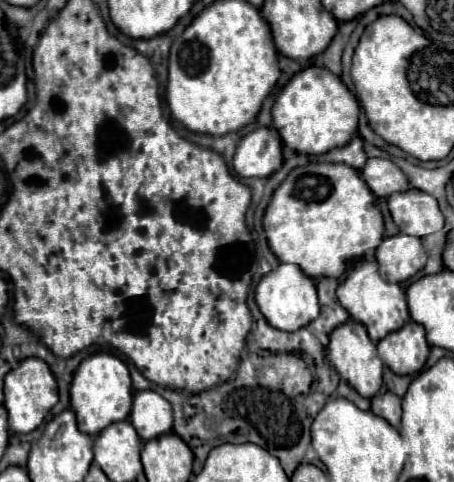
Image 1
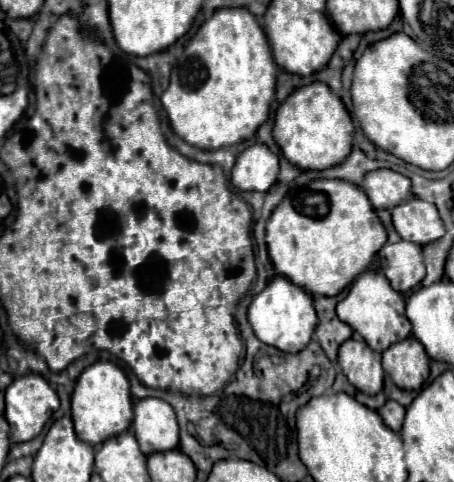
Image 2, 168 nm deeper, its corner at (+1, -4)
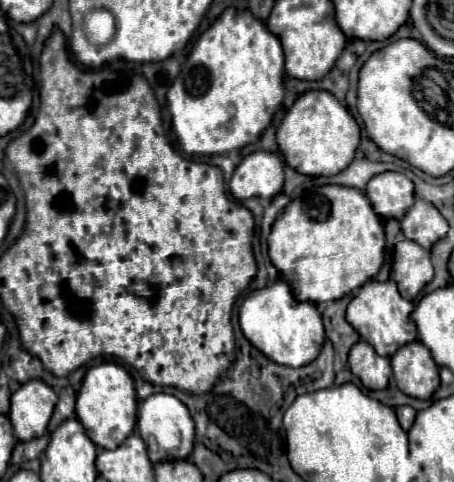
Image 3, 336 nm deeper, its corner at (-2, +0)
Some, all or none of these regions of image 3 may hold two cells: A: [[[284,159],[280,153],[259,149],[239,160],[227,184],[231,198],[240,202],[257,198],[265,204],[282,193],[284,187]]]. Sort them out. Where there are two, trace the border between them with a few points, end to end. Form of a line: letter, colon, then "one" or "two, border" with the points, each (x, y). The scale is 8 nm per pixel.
A: one

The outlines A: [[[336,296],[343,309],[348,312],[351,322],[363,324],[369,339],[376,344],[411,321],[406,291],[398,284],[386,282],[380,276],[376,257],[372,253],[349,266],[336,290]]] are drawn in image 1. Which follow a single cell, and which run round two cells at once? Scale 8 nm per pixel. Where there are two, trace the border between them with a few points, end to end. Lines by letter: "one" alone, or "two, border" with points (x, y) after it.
A: one

